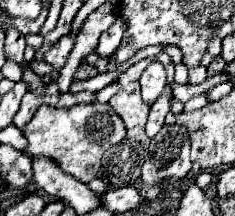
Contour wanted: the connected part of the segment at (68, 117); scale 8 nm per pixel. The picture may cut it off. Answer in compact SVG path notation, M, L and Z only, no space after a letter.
M76 104L72 108L52 108L40 106L34 118L26 124L24 136L28 146L24 148L26 156L30 158L50 158L54 160L66 174L74 176L76 180L88 184L96 178L100 170L100 162L104 152L122 142L126 136L126 126L122 118L110 108L110 104Z

